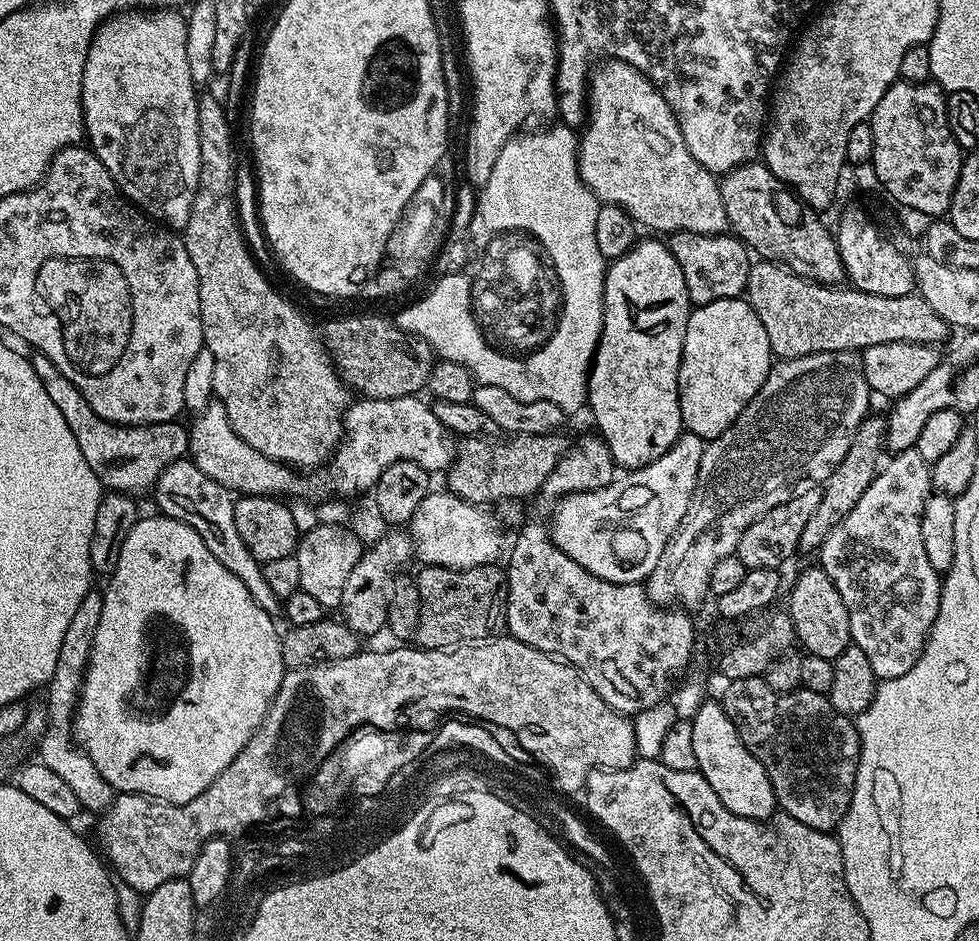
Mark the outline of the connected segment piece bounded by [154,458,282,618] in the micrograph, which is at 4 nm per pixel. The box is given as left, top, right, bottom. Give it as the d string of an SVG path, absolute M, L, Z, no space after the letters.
M185 458L175 460L170 466L166 466L166 470L162 470L154 489L155 496L156 504L160 507L157 509L163 515L174 518L197 532L202 542L206 542L210 554L214 554L214 558L218 558L218 562L222 562L222 566L226 566L226 570L230 570L230 574L234 574L238 582L242 582L242 586L250 590L250 598L254 598L254 602L258 602L258 606L262 606L266 614L273 618L281 615L282 601L266 583L261 561L256 560L250 550L246 550L246 542L242 542L238 526L234 526L233 493L214 482L214 478L206 478L206 474L202 474L202 470L198 470L191 459Z

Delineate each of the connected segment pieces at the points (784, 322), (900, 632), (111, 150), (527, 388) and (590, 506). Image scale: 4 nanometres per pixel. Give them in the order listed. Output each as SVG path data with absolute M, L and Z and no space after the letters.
M772 260L756 263L748 269L746 299L766 329L773 357L780 360L802 358L811 352L856 352L890 342L940 346L950 333L950 325L918 294L882 298L851 286L818 284Z
M915 447L889 455L887 460L870 486L866 486L866 494L858 498L854 510L850 510L850 514L830 530L826 542L822 542L818 549L819 567L823 568L830 582L834 582L838 594L842 594L842 602L846 602L852 643L866 654L877 681L902 678L902 674L918 662L938 614L942 583L941 573L930 566L926 559L926 546L922 546L922 506L934 491L931 467Z
M172 8L125 10L108 17L88 45L80 91L80 99L84 101L84 130L92 151L131 203L172 230L182 230L188 224L200 173L200 147L196 141L198 85L190 78L186 62L187 29L187 19Z
M563 122L555 123L550 125L549 128L542 129L541 132L521 130L515 136L511 136L506 142L506 146L502 146L502 150L490 170L490 179L486 181L483 188L479 189L476 197L476 209L472 215L471 231L480 235L483 231L495 232L495 230L498 230L500 232L500 230L508 230L508 228L518 230L516 234L512 234L512 240L516 236L516 244L512 244L512 248L520 250L520 260L528 260L530 262L530 264L518 264L520 266L518 268L520 282L510 284L508 296L514 298L514 304L498 304L496 306L496 314L490 316L490 322L494 322L494 324L490 324L490 328L482 328L480 330L469 319L468 292L466 291L464 280L459 278L456 273L449 273L441 275L439 277L440 281L421 300L414 301L409 308L402 309L397 316L394 316L394 323L404 332L407 332L409 336L417 337L428 343L433 353L439 359L464 364L466 370L470 370L473 381L476 384L499 386L501 390L506 390L506 394L514 394L514 398L518 398L521 402L538 402L539 400L542 402L554 402L554 406L558 406L558 410L562 410L566 414L572 414L572 412L578 411L579 408L583 409L588 399L588 369L592 366L592 358L596 354L596 347L602 334L602 322L604 321L604 274L606 271L606 259L602 251L598 248L597 235L595 234L595 226L597 225L601 203L596 199L596 195L582 182L580 171L576 165L577 133Z
M681 431L674 446L662 458L617 475L598 490L572 492L560 497L556 508L554 539L578 566L615 584L638 584L658 566L662 550L670 542L678 522L686 518L686 506L694 494L706 441Z

